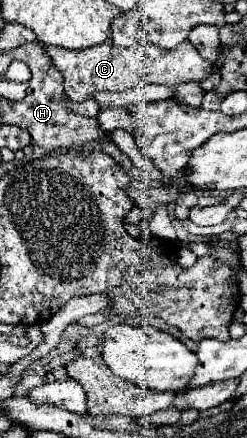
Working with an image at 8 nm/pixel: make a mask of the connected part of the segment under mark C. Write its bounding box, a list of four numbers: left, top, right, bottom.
[46,41,214,101]

